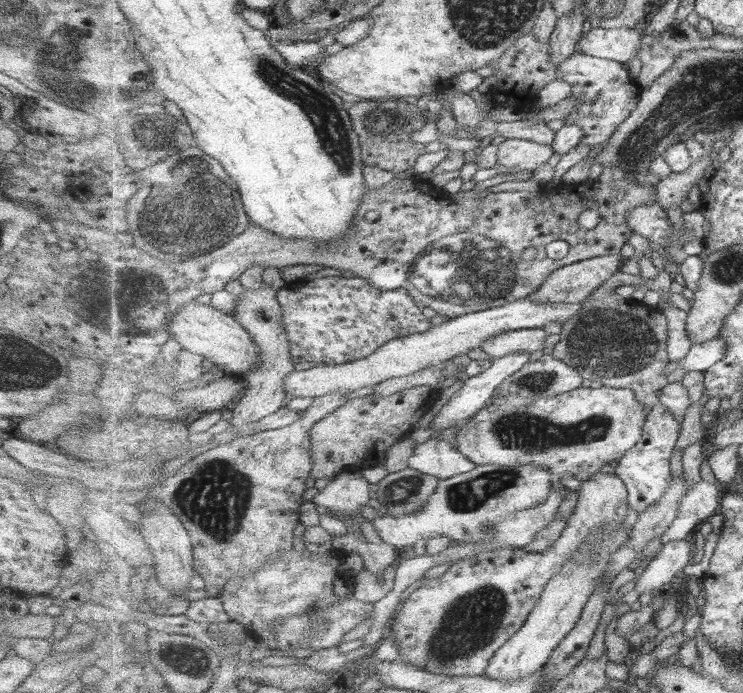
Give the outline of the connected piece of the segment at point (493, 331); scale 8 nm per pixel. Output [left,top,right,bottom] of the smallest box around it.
[286,299,579,399]

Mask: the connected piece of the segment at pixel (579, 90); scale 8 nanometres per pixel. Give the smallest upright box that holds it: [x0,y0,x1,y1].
[557,52,644,148]

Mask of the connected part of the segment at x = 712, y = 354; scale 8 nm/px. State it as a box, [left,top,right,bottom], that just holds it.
[666,337,727,375]

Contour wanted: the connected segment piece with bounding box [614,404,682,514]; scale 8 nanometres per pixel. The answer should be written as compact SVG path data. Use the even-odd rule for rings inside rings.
M661 404L652 408L644 425L644 436L636 447L631 448L621 460L616 462L615 473L625 481L629 491L630 509L642 514L649 506L654 506L671 485L672 456L677 450L682 427L673 414Z

